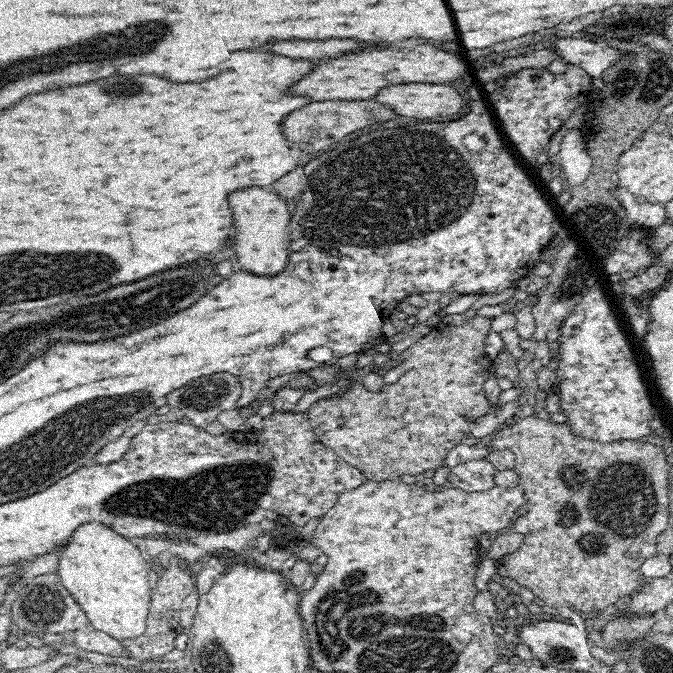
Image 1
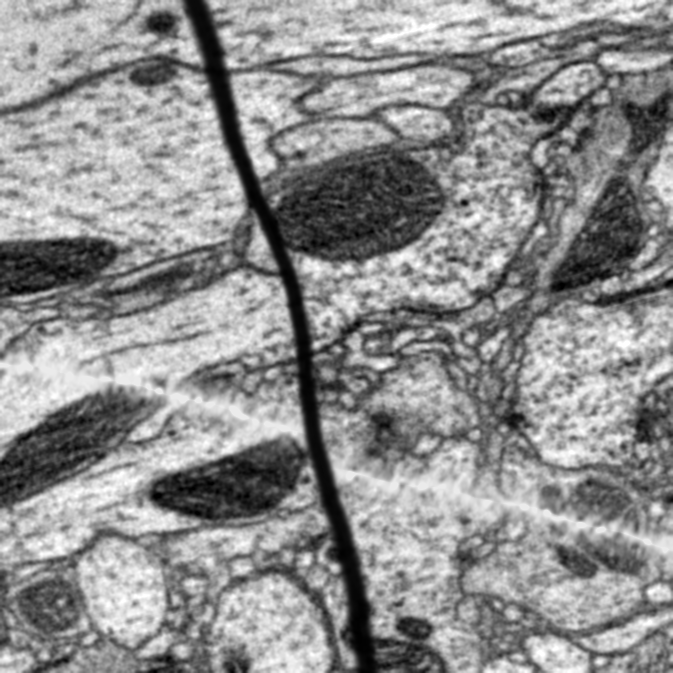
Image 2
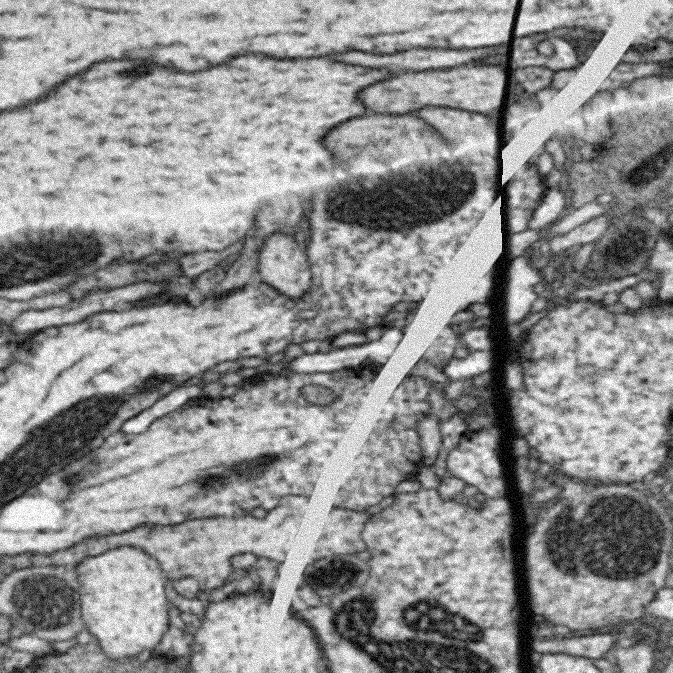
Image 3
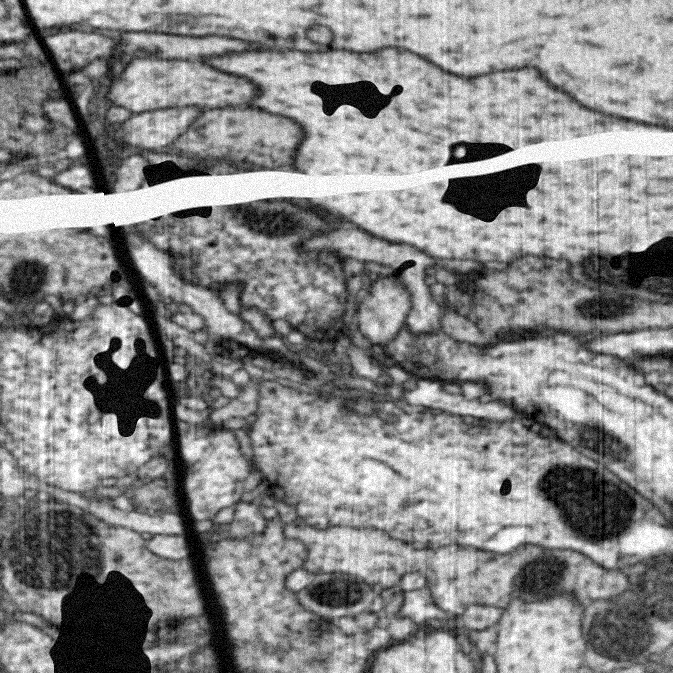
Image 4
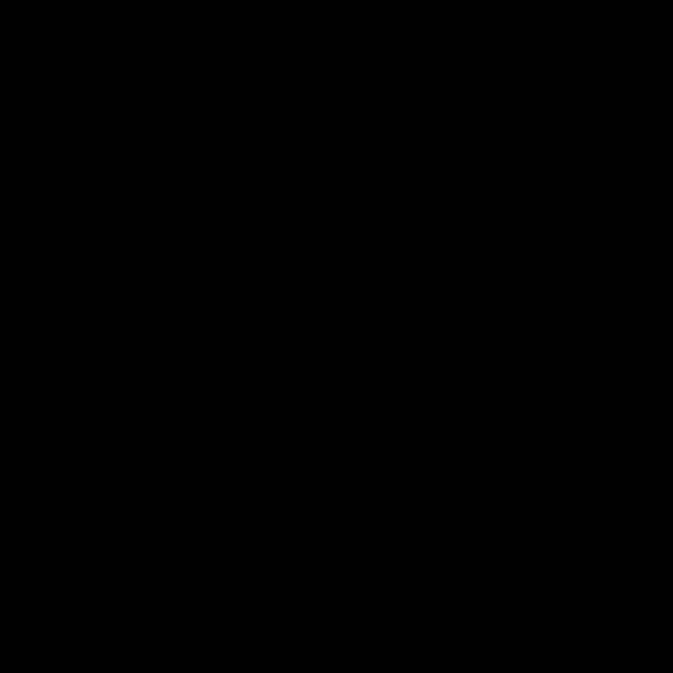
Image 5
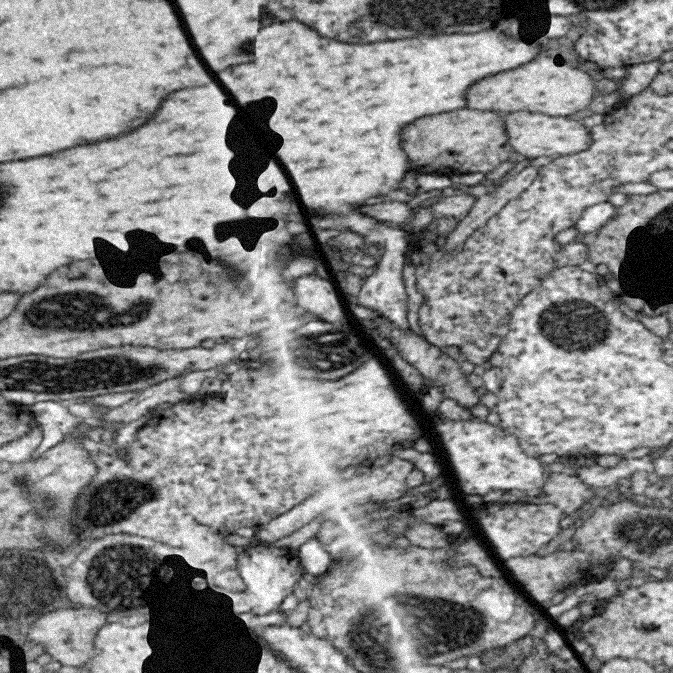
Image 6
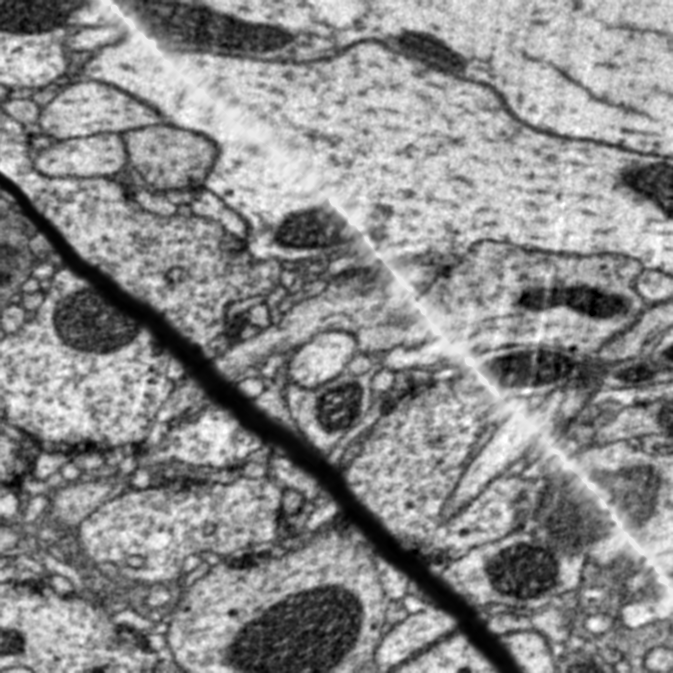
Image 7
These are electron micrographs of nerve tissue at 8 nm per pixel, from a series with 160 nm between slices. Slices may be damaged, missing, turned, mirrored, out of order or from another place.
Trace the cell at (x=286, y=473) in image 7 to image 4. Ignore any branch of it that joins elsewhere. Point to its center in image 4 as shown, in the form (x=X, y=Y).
(x=459, y=576)

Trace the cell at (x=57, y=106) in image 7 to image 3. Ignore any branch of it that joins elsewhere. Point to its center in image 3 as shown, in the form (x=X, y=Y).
(x=472, y=88)

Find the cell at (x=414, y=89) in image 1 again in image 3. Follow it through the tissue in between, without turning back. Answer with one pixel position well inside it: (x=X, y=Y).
(x=452, y=124)

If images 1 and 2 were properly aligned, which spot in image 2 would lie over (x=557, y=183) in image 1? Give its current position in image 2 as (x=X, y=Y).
(x=564, y=183)

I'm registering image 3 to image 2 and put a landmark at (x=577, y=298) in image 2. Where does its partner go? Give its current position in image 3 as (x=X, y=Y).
(x=584, y=303)

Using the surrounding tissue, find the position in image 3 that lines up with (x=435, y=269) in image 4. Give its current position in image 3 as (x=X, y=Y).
(x=243, y=251)

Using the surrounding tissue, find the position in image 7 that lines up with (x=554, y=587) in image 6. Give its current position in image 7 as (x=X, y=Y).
(x=109, y=588)

